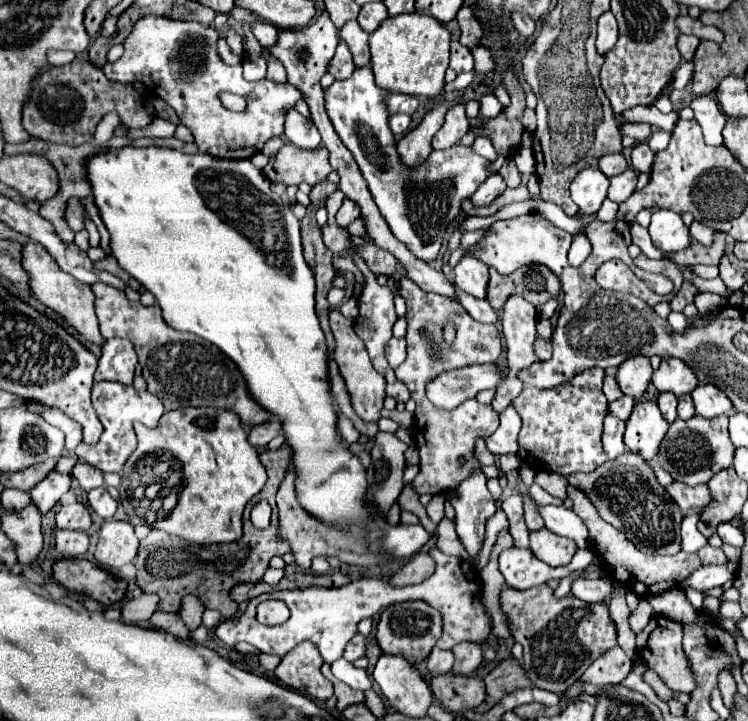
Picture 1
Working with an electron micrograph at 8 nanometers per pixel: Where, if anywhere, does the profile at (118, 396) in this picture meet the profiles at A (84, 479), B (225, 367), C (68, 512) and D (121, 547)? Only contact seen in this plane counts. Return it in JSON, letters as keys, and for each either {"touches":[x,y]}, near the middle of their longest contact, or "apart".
{"A":{"touches":[91,465]},"B":{"touches":[158,398]},"C":"apart","D":"apart"}

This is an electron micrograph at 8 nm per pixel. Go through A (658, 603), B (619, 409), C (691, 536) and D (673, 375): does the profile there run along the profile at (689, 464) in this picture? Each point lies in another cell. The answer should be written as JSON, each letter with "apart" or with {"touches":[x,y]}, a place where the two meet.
{"A":"apart","B":"apart","C":"apart","D":"apart"}

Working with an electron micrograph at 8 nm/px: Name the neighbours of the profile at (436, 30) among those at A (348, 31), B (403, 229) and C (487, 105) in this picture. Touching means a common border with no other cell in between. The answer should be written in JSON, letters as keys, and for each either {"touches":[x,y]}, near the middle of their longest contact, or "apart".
{"A":{"touches":[369,49]},"B":{"touches":[375,82]},"C":"apart"}

